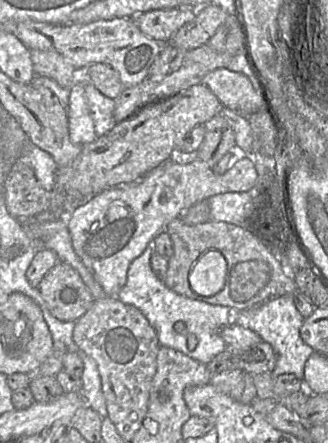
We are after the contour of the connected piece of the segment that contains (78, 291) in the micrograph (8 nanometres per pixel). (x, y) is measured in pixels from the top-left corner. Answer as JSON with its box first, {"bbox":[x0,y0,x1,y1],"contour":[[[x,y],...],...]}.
{"bbox":[38,261,95,321],"contour":[[[61,261],[45,274],[38,287],[51,314],[61,321],[77,321],[95,301],[79,273]]]}

